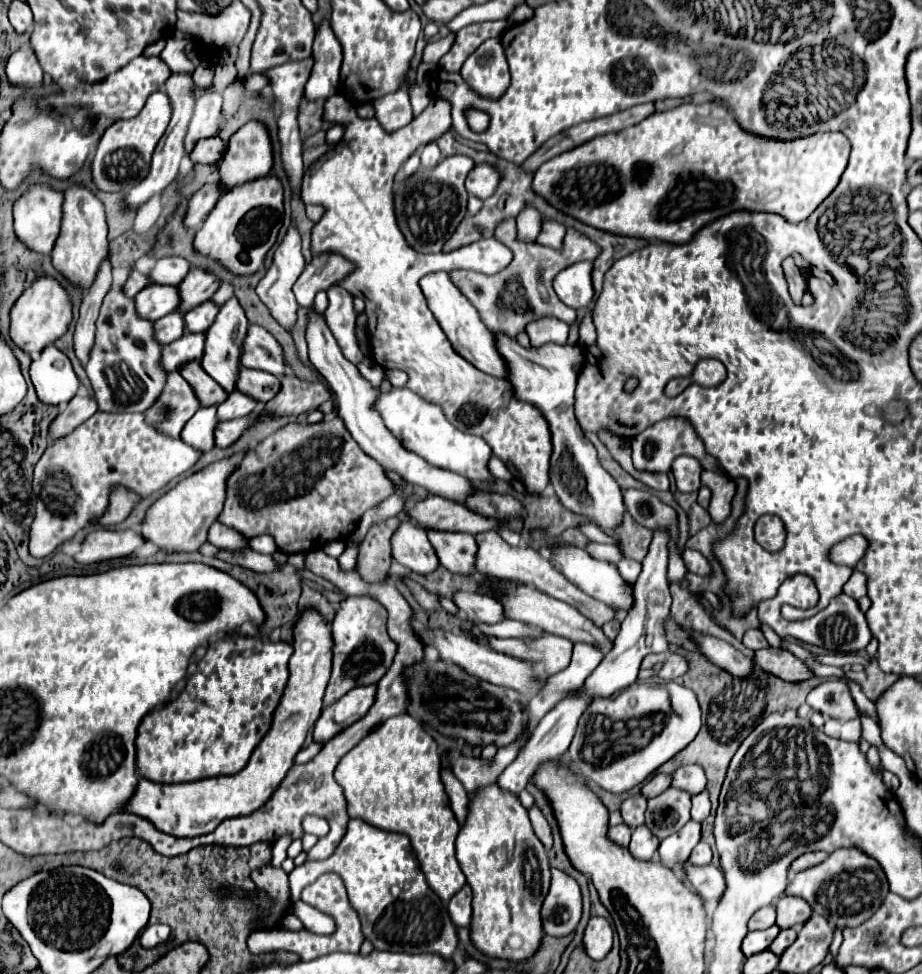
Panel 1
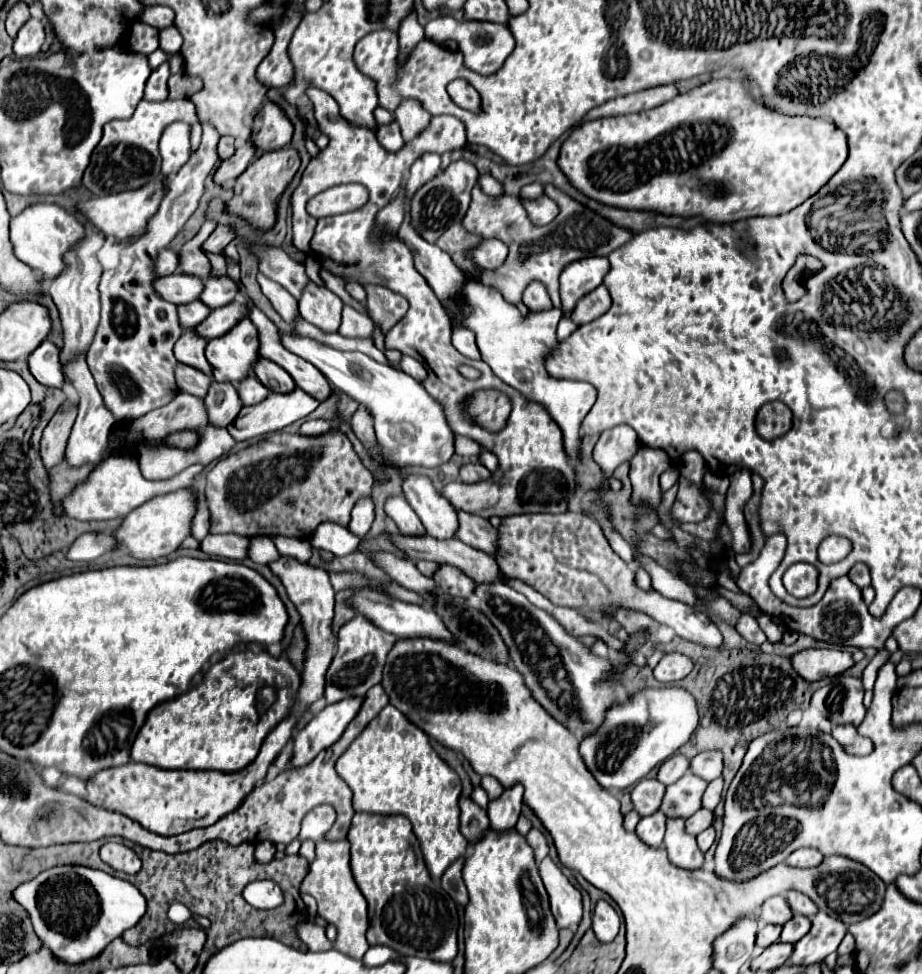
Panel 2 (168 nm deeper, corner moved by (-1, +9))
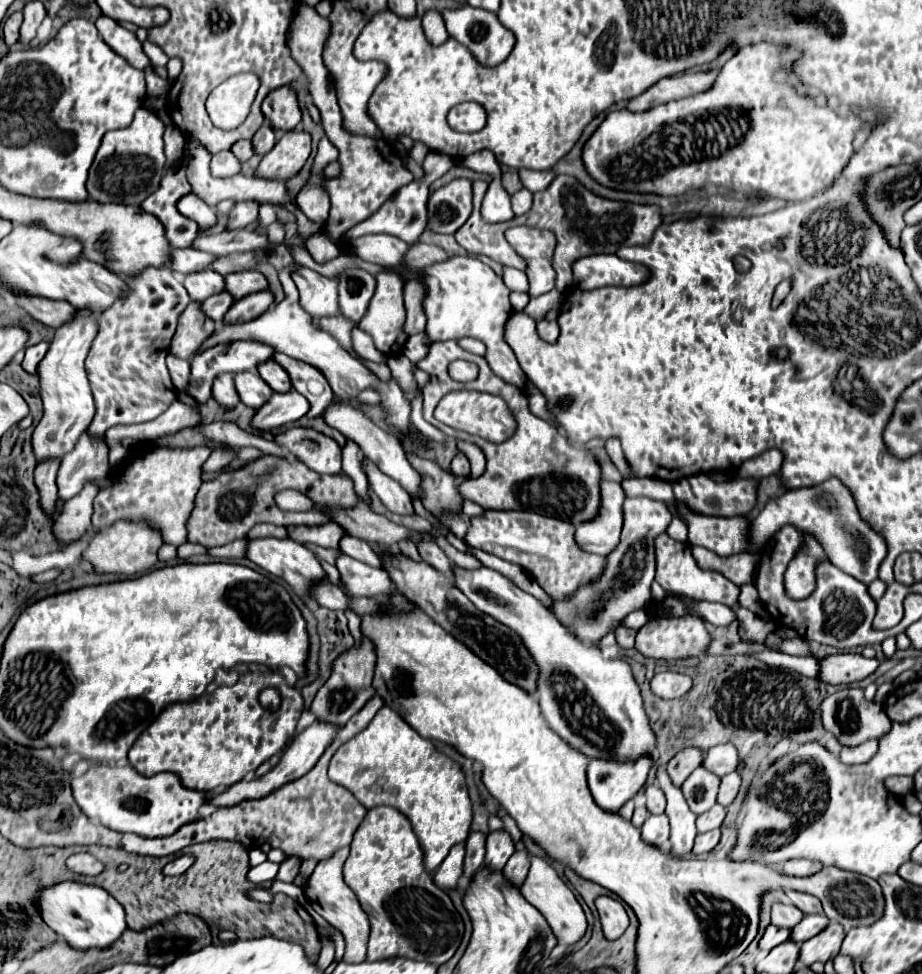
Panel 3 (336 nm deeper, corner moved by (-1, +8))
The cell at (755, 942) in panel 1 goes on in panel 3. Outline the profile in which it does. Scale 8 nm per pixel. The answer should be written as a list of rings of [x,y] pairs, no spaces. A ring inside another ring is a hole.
[[[769,925],[765,929],[765,935],[761,937],[759,941],[759,949],[761,949],[761,955],[767,955],[773,947],[777,947],[779,943],[787,941],[789,939],[789,929],[781,929],[781,927],[775,927],[775,925]]]

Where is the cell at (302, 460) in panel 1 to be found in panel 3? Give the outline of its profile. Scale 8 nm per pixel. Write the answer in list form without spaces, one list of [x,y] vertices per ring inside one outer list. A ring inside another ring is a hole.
[[[261,455],[247,467],[239,467],[233,471],[223,471],[211,481],[205,481],[197,493],[195,509],[189,517],[189,541],[199,543],[203,547],[219,547],[231,543],[235,539],[247,537],[249,529],[257,523],[273,523],[281,527],[299,527],[299,525],[323,525],[331,521],[331,515],[325,509],[331,507],[355,507],[357,495],[353,491],[353,479],[349,475],[317,475],[309,471],[305,463],[297,457],[279,457],[279,455]],[[277,489],[297,489],[309,495],[315,503],[313,511],[305,513],[285,513],[281,511],[273,495]]]

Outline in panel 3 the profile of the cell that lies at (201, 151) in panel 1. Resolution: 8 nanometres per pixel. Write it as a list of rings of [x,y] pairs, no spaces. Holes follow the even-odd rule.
[[[237,141],[237,143],[233,143],[231,153],[233,153],[233,155],[239,159],[239,161],[247,161],[247,159],[253,155],[251,141]]]

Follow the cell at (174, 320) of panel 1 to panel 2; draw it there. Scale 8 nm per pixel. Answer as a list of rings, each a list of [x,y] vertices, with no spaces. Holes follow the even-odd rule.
[[[195,300],[195,302],[189,302],[185,306],[179,306],[177,312],[179,312],[179,318],[181,318],[181,326],[185,328],[185,326],[201,324],[209,316],[211,308],[205,306],[201,300]]]

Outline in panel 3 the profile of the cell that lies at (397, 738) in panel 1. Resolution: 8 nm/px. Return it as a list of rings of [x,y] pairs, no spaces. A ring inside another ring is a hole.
[[[389,705],[381,707],[371,723],[333,755],[329,779],[347,787],[357,801],[371,809],[391,805],[407,815],[423,849],[423,863],[433,873],[453,845],[467,839],[471,827],[471,801],[461,767],[439,753],[429,739],[423,739]]]

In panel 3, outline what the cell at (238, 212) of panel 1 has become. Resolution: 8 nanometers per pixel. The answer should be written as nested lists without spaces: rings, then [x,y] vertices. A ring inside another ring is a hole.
[[[289,131],[279,137],[275,147],[261,159],[255,177],[287,181],[295,177],[311,153],[311,137],[305,131]]]

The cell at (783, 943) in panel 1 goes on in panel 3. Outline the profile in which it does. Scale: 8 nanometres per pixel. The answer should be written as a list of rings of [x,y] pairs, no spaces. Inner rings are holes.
[[[805,915],[803,921],[801,921],[797,927],[793,927],[791,939],[793,939],[795,943],[803,943],[803,941],[807,941],[809,937],[817,935],[827,923],[829,923],[829,919],[823,917],[823,915]]]

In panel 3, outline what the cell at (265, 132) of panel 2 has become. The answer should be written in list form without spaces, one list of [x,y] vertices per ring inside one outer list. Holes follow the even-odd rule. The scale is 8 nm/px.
[[[279,87],[263,101],[263,115],[275,131],[293,131],[301,123],[301,109],[291,87]]]

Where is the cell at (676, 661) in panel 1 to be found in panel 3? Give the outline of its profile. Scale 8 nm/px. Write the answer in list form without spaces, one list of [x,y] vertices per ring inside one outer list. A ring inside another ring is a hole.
[[[663,671],[651,679],[651,691],[661,699],[675,699],[691,689],[691,677],[683,673]]]

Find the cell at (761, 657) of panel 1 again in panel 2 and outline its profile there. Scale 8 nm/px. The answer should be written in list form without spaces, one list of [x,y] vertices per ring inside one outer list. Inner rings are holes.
[[[803,650],[793,656],[793,668],[805,680],[839,676],[853,666],[851,652],[845,650]]]

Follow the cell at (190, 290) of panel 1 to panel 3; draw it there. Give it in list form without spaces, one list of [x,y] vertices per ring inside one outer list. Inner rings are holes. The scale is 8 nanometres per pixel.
[[[245,201],[245,203],[235,203],[233,209],[229,211],[229,221],[227,229],[243,229],[247,225],[253,225],[257,221],[257,211],[259,203],[255,201]]]

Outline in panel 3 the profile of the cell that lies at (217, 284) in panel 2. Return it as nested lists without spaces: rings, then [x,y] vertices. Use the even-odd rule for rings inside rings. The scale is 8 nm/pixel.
[[[241,271],[225,277],[225,291],[233,295],[233,299],[241,299],[243,295],[263,291],[267,287],[267,281],[257,271]]]

